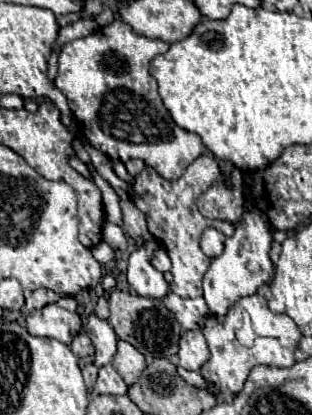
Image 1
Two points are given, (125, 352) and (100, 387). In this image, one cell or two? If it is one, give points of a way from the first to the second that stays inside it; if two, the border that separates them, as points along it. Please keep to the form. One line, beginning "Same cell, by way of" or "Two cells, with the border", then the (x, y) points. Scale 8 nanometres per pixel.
Two cells, with the border (112, 365), (115, 367), (115, 370), (117, 370), (117, 372), (123, 377), (123, 380), (125, 380), (125, 382), (128, 384), (128, 387)

